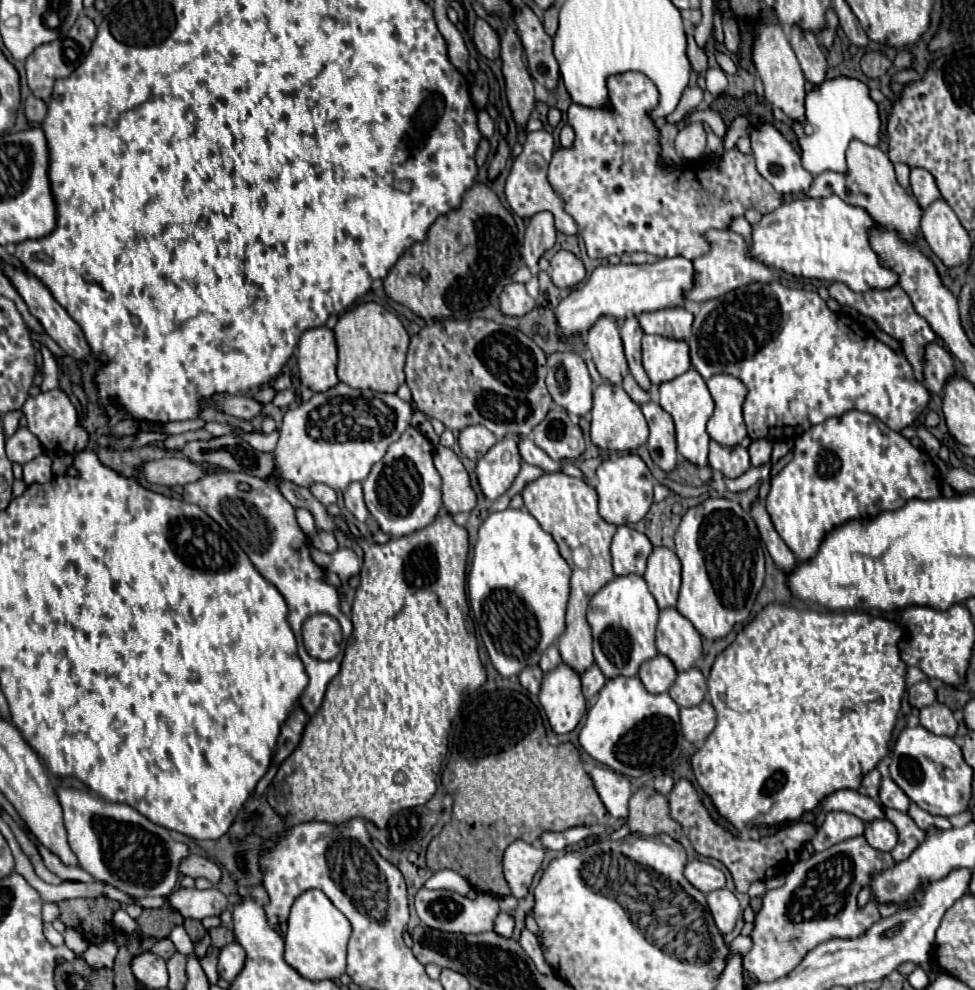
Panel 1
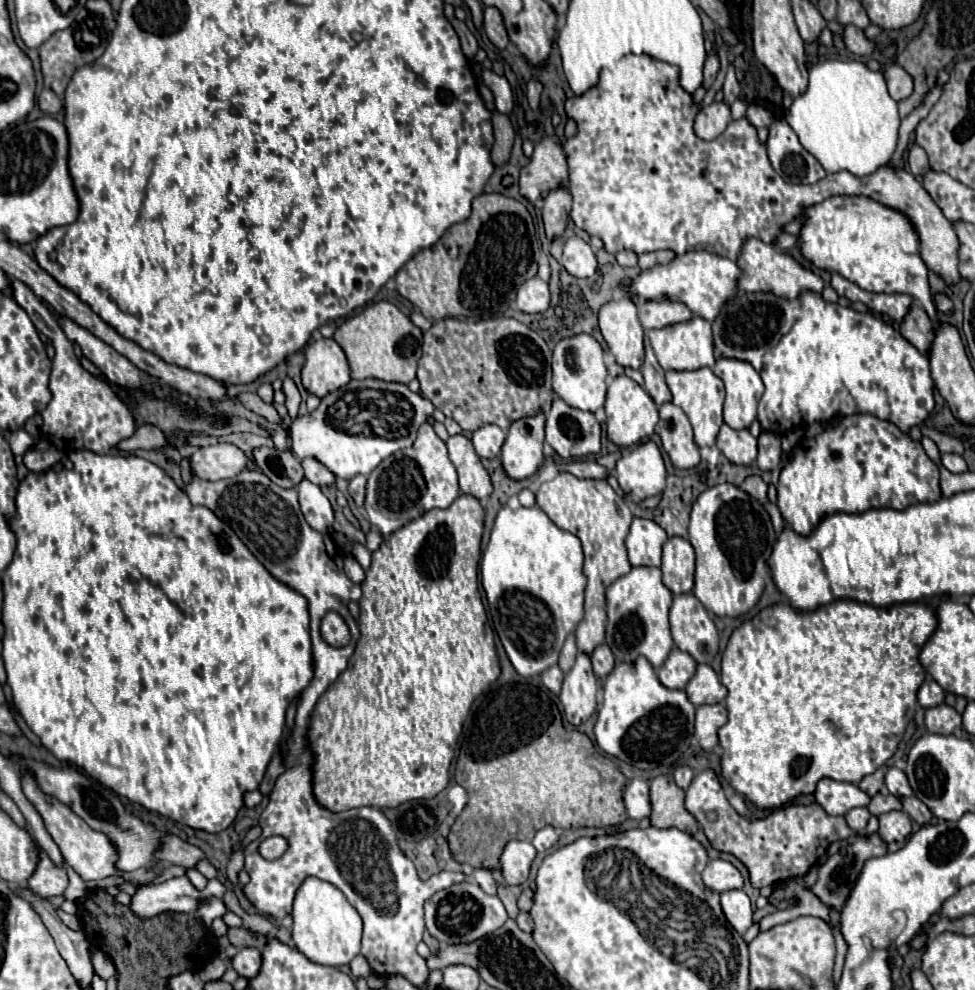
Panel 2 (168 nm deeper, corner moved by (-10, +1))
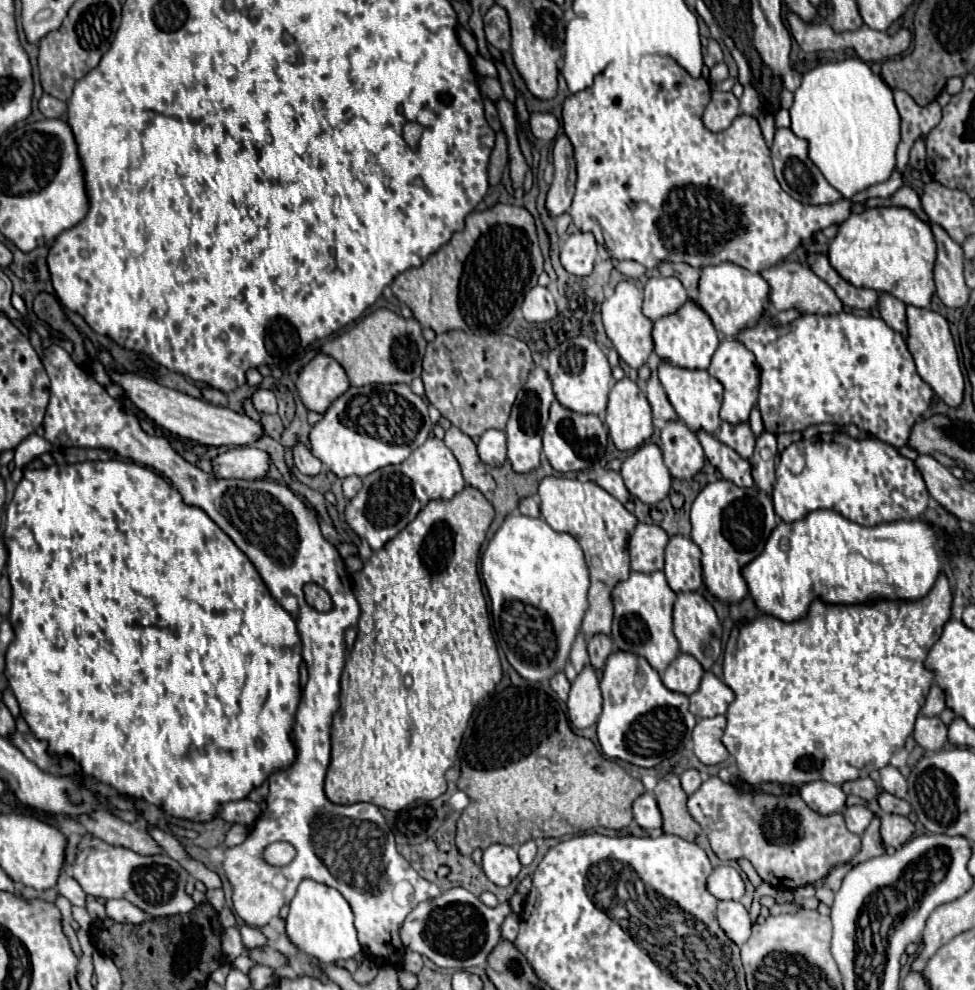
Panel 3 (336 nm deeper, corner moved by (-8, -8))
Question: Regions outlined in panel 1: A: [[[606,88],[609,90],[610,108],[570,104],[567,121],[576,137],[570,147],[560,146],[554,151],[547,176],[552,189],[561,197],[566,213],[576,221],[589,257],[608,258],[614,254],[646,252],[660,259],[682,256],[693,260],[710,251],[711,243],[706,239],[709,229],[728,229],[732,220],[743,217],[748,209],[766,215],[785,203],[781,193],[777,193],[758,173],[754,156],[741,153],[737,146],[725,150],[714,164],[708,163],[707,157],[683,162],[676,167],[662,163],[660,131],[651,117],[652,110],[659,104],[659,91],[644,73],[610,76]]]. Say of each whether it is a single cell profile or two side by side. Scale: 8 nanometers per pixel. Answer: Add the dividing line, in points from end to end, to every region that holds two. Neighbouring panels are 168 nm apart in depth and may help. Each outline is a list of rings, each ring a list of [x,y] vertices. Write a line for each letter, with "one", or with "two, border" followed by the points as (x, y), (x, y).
A: one

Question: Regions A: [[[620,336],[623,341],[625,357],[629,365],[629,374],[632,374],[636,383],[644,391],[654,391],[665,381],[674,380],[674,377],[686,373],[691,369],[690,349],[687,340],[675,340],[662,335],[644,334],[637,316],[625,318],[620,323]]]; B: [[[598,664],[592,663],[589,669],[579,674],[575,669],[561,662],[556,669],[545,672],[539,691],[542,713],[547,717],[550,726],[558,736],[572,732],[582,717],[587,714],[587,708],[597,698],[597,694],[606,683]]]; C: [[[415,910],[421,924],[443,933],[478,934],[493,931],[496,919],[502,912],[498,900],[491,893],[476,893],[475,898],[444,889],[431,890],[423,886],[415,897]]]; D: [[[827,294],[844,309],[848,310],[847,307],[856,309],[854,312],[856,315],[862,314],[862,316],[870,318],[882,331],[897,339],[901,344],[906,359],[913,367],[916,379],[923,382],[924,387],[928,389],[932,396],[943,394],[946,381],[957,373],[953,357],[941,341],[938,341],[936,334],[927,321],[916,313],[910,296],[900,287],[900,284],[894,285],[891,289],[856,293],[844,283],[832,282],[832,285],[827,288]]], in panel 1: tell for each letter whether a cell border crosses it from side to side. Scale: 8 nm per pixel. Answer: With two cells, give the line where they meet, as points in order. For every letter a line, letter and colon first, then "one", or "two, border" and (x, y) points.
A: two, border (645, 334), (640, 340), (641, 362), (654, 388)
B: two, border (581, 674), (581, 691), (588, 704)
C: one
D: two, border (937, 341), (931, 341), (924, 348), (923, 381)

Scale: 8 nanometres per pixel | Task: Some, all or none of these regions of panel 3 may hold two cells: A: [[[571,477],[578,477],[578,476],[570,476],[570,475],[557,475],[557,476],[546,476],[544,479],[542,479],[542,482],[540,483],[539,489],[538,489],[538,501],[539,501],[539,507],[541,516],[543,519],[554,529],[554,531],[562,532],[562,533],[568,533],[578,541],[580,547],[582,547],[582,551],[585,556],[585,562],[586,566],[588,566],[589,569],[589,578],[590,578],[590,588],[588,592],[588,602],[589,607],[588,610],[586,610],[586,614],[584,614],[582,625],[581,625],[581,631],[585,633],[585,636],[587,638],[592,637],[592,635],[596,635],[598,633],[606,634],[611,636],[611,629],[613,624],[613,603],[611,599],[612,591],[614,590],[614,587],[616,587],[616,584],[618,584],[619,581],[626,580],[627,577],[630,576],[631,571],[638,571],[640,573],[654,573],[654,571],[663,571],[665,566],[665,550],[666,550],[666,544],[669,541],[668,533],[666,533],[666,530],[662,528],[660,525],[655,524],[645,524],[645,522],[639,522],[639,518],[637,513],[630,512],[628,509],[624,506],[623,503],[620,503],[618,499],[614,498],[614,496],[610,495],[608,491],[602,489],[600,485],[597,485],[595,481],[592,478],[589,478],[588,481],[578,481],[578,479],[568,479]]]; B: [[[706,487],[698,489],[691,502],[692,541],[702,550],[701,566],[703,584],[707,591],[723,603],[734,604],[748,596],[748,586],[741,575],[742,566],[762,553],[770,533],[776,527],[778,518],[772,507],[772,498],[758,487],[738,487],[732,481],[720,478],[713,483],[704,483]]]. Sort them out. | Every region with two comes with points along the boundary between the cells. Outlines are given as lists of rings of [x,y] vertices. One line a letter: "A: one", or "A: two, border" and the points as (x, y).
A: two, border (639, 522), (630, 533), (627, 543), (631, 570)
B: one

